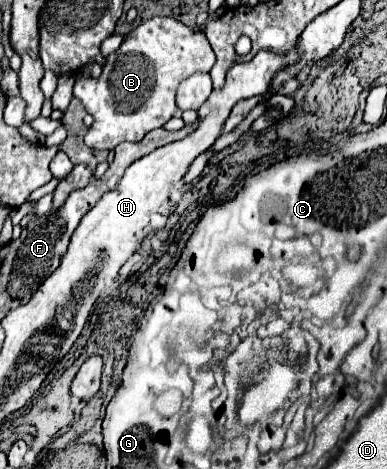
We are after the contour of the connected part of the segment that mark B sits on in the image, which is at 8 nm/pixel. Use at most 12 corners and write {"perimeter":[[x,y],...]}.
{"perimeter":[[152,18],[76,76],[84,144],[140,142],[174,116],[178,84],[210,72],[204,34]]}

